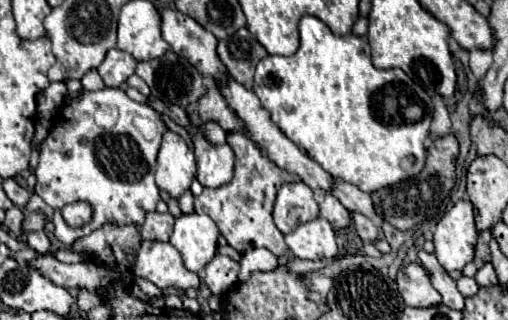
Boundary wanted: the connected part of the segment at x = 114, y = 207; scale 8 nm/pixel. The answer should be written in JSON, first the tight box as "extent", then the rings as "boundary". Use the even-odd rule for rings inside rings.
{"extent":[34,88,168,248],"boundary":[[[118,88],[98,92],[82,90],[78,100],[66,100],[62,104],[60,112],[52,118],[52,130],[44,140],[34,172],[38,178],[36,194],[54,210],[52,224],[58,242],[68,248],[108,222],[140,228],[146,214],[156,212],[160,194],[154,182],[154,166],[160,138],[166,130],[168,126],[158,110],[130,100]],[[76,200],[94,206],[94,216],[84,228],[72,230],[60,210]]]}

